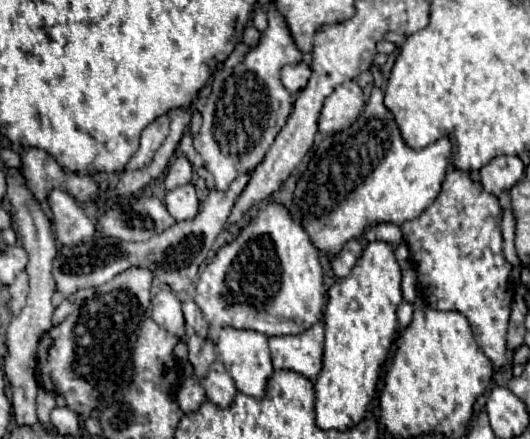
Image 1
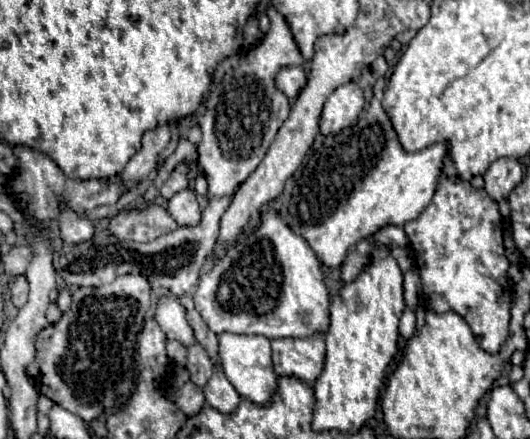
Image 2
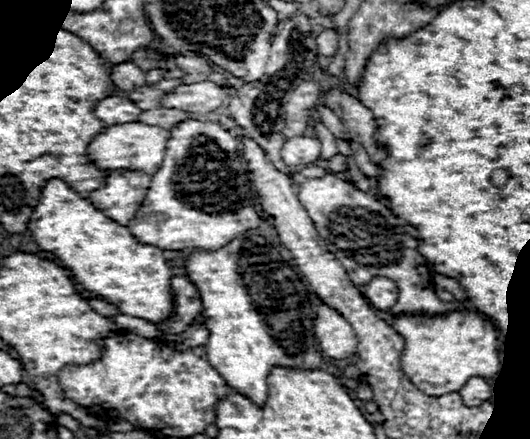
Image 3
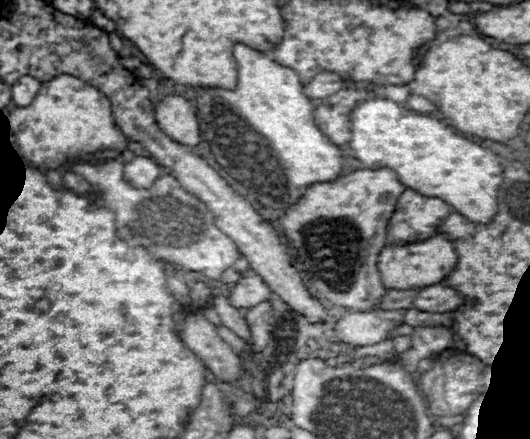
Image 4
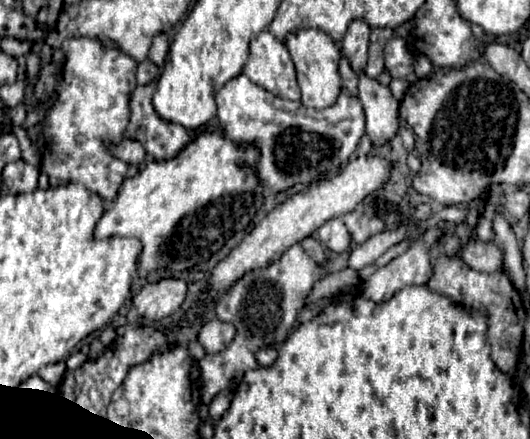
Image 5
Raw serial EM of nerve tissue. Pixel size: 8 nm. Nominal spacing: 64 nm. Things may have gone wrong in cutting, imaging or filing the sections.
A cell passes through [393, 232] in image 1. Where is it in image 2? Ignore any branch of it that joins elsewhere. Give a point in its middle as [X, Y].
[391, 236]

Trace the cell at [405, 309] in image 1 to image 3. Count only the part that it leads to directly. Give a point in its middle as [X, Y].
[105, 309]

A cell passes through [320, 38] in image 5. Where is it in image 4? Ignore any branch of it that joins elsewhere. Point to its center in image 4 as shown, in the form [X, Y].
[421, 264]

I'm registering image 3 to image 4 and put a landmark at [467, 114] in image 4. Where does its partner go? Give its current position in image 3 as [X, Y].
[47, 285]

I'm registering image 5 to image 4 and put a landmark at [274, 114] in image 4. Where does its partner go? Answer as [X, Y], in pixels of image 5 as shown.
[160, 204]

